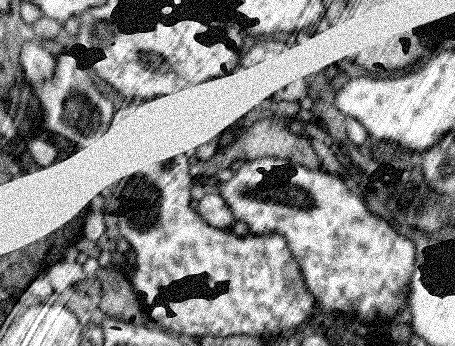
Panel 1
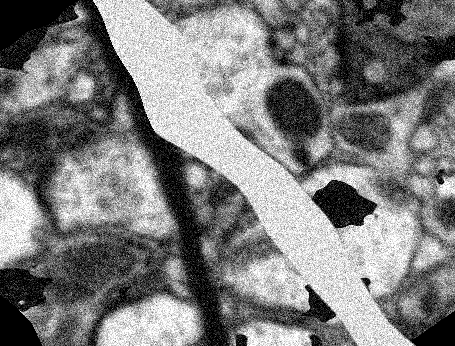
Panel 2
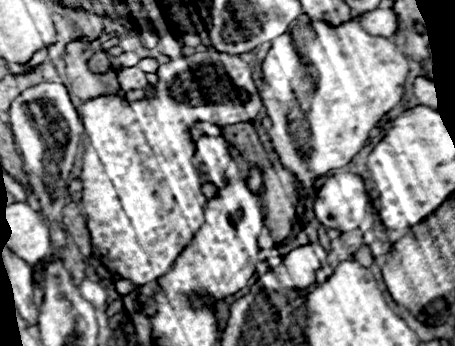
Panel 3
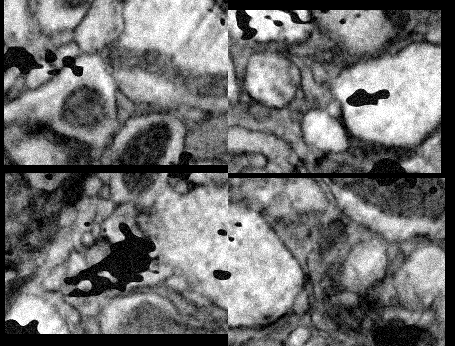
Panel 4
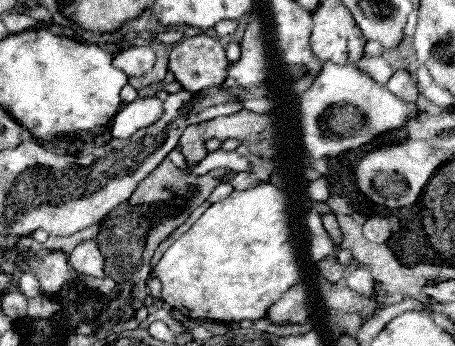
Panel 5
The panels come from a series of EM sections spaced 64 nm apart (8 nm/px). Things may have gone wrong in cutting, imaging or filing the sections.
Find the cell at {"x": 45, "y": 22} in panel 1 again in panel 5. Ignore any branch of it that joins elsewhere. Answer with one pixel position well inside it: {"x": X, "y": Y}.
{"x": 375, "y": 67}

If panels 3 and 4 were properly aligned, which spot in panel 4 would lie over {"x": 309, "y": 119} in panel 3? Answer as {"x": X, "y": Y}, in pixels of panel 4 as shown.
{"x": 200, "y": 71}

